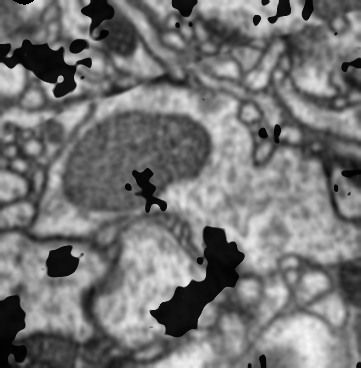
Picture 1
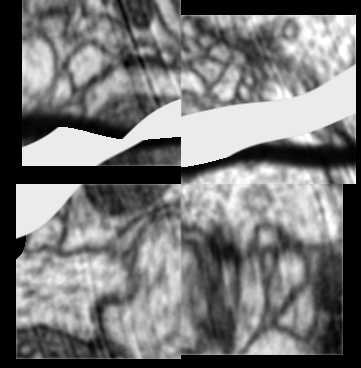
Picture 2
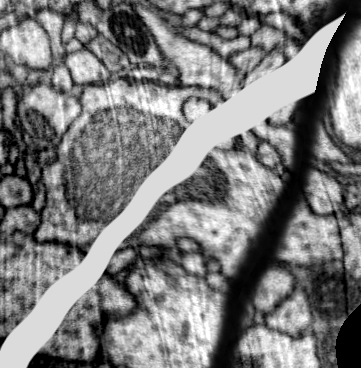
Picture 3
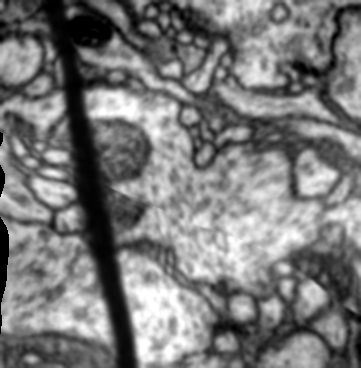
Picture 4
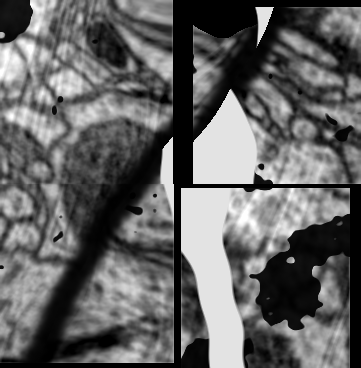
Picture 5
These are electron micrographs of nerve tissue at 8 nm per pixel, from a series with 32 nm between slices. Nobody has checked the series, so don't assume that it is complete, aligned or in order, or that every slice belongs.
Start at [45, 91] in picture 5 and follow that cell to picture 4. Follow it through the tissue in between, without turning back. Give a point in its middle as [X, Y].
[39, 87]

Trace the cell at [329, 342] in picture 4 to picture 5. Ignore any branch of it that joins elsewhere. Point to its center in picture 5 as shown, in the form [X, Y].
[327, 298]

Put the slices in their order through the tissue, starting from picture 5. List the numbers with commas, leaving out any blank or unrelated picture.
5, 3, 2, 1, 4

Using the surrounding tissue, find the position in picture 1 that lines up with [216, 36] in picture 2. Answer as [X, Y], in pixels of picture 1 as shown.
[228, 34]

